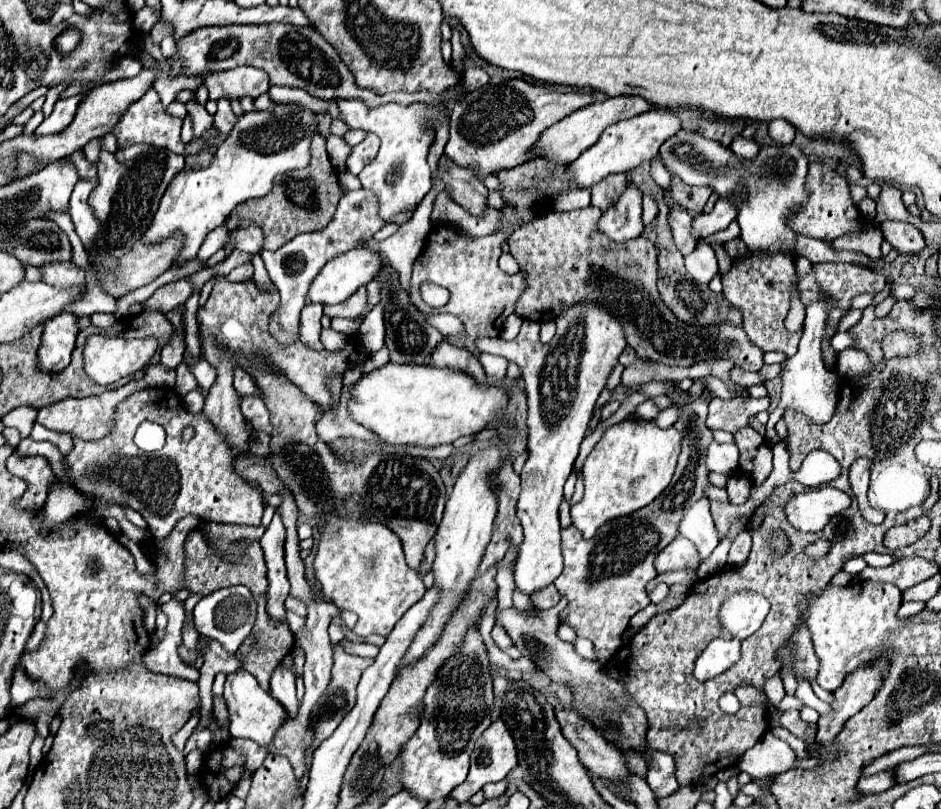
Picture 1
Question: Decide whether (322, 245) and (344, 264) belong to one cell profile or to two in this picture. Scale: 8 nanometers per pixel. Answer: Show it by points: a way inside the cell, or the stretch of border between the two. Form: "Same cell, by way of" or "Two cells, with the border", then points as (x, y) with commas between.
Two cells, with the border (306, 304), (309, 287), (311, 287), (315, 277), (319, 275), (320, 270), (332, 258), (347, 253), (348, 250), (362, 247)

